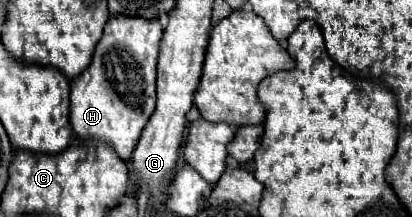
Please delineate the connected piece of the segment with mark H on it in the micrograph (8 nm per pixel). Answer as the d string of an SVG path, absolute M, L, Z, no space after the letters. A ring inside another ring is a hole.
M111 17L107 21L91 65L71 81L71 127L79 139L107 141L123 161L131 159L139 135L155 111L155 69L161 37L163 29L159 21L147 21L143 17Z

